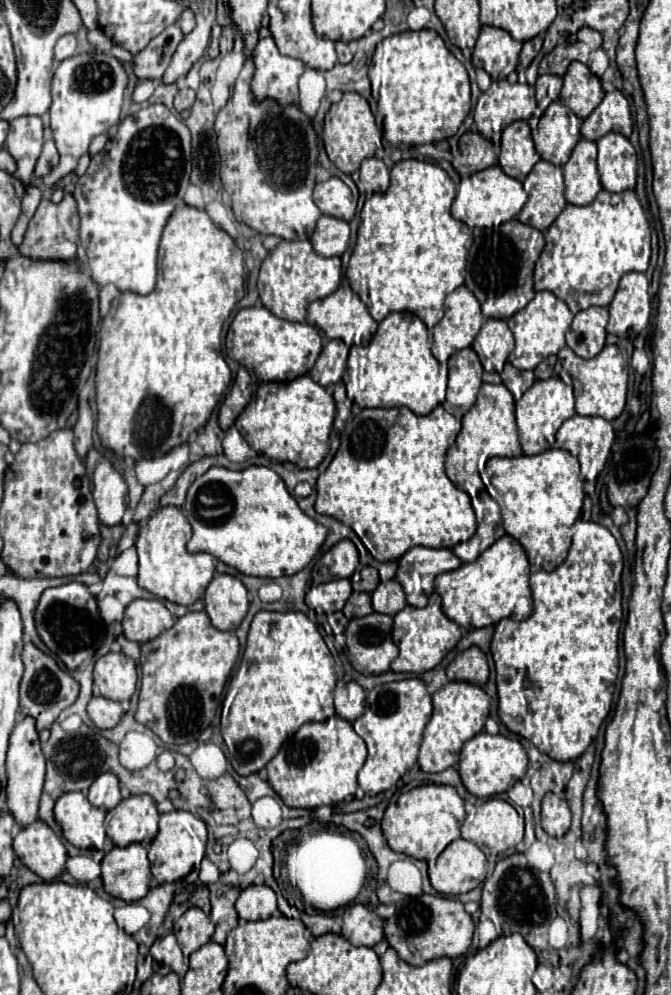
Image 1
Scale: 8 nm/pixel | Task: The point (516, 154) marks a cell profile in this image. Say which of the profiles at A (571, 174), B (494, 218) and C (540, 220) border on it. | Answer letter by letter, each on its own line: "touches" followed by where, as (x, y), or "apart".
A: apart
B: touches (509, 175)
C: touches (531, 169)

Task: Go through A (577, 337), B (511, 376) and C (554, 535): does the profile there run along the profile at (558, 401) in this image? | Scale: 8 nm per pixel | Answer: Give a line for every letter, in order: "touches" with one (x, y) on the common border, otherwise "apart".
A: apart
B: touches (526, 390)
C: touches (537, 453)

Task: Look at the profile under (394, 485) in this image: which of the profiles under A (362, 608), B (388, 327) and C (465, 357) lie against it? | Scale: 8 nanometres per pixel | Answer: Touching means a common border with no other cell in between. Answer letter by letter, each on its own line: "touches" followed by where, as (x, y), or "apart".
A: apart
B: touches (403, 406)
C: touches (452, 414)

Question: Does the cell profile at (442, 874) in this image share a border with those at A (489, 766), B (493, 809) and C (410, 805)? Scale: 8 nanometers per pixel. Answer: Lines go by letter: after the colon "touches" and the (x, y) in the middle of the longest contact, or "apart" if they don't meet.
A: apart
B: touches (474, 843)
C: touches (445, 847)

